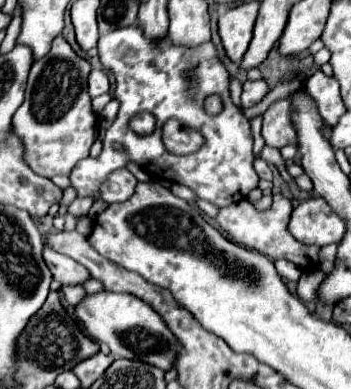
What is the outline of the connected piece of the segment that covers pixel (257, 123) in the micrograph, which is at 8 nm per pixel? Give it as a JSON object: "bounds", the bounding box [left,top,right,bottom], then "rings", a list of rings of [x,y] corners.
{"bounds":[249,116,263,158],"rings":[[[255,116],[255,118],[251,118],[249,122],[251,122],[251,132],[253,132],[253,140],[255,140],[255,156],[259,158],[259,152],[261,152],[261,148],[263,148],[263,136],[261,136],[261,116]]]}

